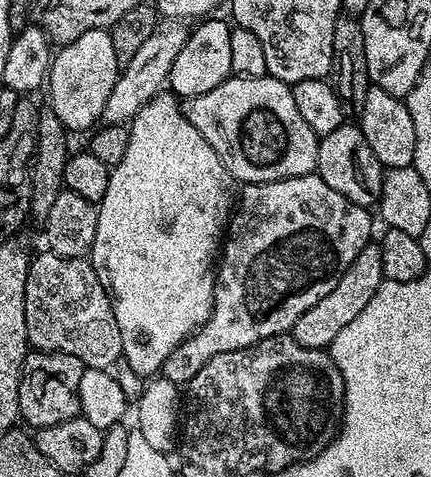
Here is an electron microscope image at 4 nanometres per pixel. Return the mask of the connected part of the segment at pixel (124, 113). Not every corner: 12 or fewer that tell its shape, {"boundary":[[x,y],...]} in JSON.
{"boundary":[[159,27],[121,65],[103,125],[129,125],[167,87],[187,29]]}

